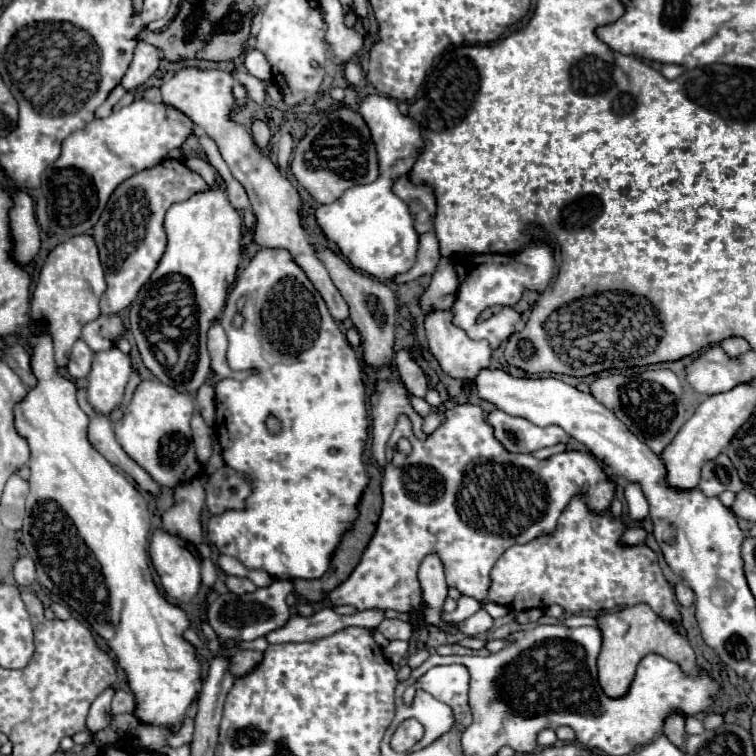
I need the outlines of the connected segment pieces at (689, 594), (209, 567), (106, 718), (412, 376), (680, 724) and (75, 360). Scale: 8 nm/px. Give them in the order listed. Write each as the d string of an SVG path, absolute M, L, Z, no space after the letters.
M677 585L675 587L675 597L681 607L691 607L695 601L695 593L687 585Z
M203 559L203 565L201 565L201 581L207 589L213 589L215 585L215 579L217 579L217 567L211 559Z
M105 689L91 705L89 715L87 715L87 731L95 735L99 729L105 729L111 721L111 699L113 699L113 689Z
M399 351L397 357L395 357L395 367L401 375L401 381L407 389L407 393L415 395L415 397L425 397L429 383L427 383L423 369L411 359L411 355L405 353L405 351Z
M671 715L667 721L665 721L665 727L663 727L663 733L665 737L677 747L677 749L683 749L685 745L685 717L683 715Z
M79 339L73 345L73 351L71 351L71 357L69 357L69 363L67 363L69 375L73 379L87 377L89 371L91 371L91 363L93 363L93 351Z

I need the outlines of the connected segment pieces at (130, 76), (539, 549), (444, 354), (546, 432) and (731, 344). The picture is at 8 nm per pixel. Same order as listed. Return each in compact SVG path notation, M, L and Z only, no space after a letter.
M139 41L135 47L135 57L133 57L125 77L121 79L121 85L127 91L137 89L159 69L159 63L161 63L161 51L145 41Z
M573 497L569 507L559 517L555 535L535 539L533 543L527 543L527 545L513 545L509 551L505 551L501 555L501 559L495 563L495 567L491 571L493 583L491 583L489 595L483 603L493 601L493 603L505 605L515 611L533 609L533 607L543 609L543 607L559 605L559 607L563 607L565 613L611 611L613 607L631 607L637 603L649 603L657 615L675 621L679 625L679 629L683 631L673 591L663 577L657 555L645 545L635 545L635 547L617 545L623 529L625 529L623 521L611 519L609 511L605 511L601 515L593 515L579 497Z
M451 307L447 309L431 309L425 315L425 333L429 341L429 349L433 357L439 361L441 369L449 373L455 379L471 379L481 371L481 367L489 367L491 359L491 347L487 341L475 341L471 339L461 327L453 323L453 311Z
M491 411L487 421L493 427L495 439L509 453L533 453L555 443L567 443L567 433L557 425L537 427L527 419L511 417L503 411Z
M729 337L725 341L719 343L719 347L731 357L731 359L739 359L741 355L745 355L749 351L749 343L741 337Z

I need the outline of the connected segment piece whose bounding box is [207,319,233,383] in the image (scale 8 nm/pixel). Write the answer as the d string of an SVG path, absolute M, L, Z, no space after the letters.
M215 319L215 321L211 323L211 327L209 327L209 333L207 333L207 349L209 349L209 355L211 355L211 369L215 371L215 379L213 379L213 383L215 383L217 379L223 379L225 375L233 375L233 371L229 371L229 367L227 367L227 363L225 363L227 337L225 337L225 331L223 331L219 319Z

